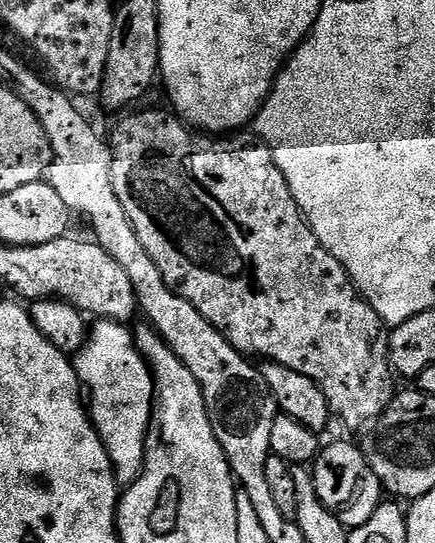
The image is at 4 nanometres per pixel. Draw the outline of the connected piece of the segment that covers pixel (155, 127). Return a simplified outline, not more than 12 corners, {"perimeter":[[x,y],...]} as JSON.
{"perimeter":[[170,110],[109,135],[171,288],[345,426],[397,394],[389,328],[270,147]]}

